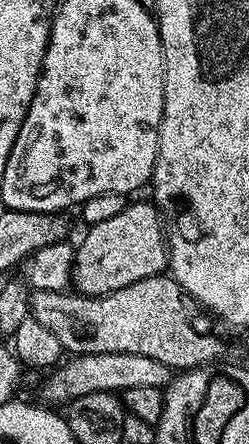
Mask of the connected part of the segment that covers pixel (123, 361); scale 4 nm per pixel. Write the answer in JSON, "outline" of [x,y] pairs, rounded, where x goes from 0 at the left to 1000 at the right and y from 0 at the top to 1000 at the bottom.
{"outline":[[[490,793],[486,797],[301,802],[273,809],[265,820],[269,829],[241,827],[233,836],[205,842],[225,842],[225,847],[197,849],[189,867],[173,874],[177,896],[169,894],[169,899],[221,914],[237,914],[249,901],[253,910],[378,883],[490,887],[518,878],[550,878],[554,872],[631,869],[655,874],[695,851],[691,831],[663,824],[659,818],[618,813],[614,806],[570,804],[566,797],[502,797]]]}

